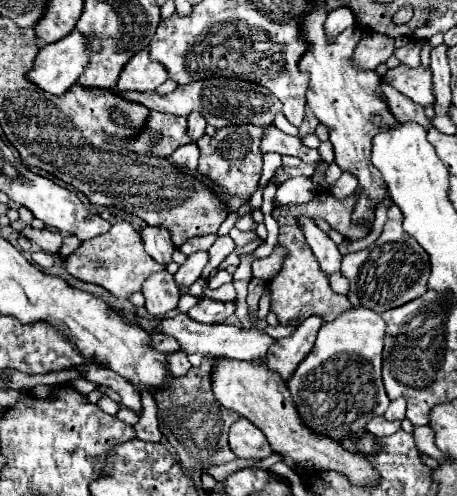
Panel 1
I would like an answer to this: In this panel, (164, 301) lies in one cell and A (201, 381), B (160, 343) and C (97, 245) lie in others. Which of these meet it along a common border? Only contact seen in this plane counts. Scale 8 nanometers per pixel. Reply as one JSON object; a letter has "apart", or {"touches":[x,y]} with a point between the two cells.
{"A":"apart","B":"apart","C":{"touches":[149,276]}}

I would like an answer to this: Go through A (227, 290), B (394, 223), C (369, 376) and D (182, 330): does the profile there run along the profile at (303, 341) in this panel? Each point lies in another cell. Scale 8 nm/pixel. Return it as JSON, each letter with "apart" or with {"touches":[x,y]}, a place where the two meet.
{"A":"apart","B":"apart","C":{"touches":[308,353]},"D":{"touches":[268,349]}}

